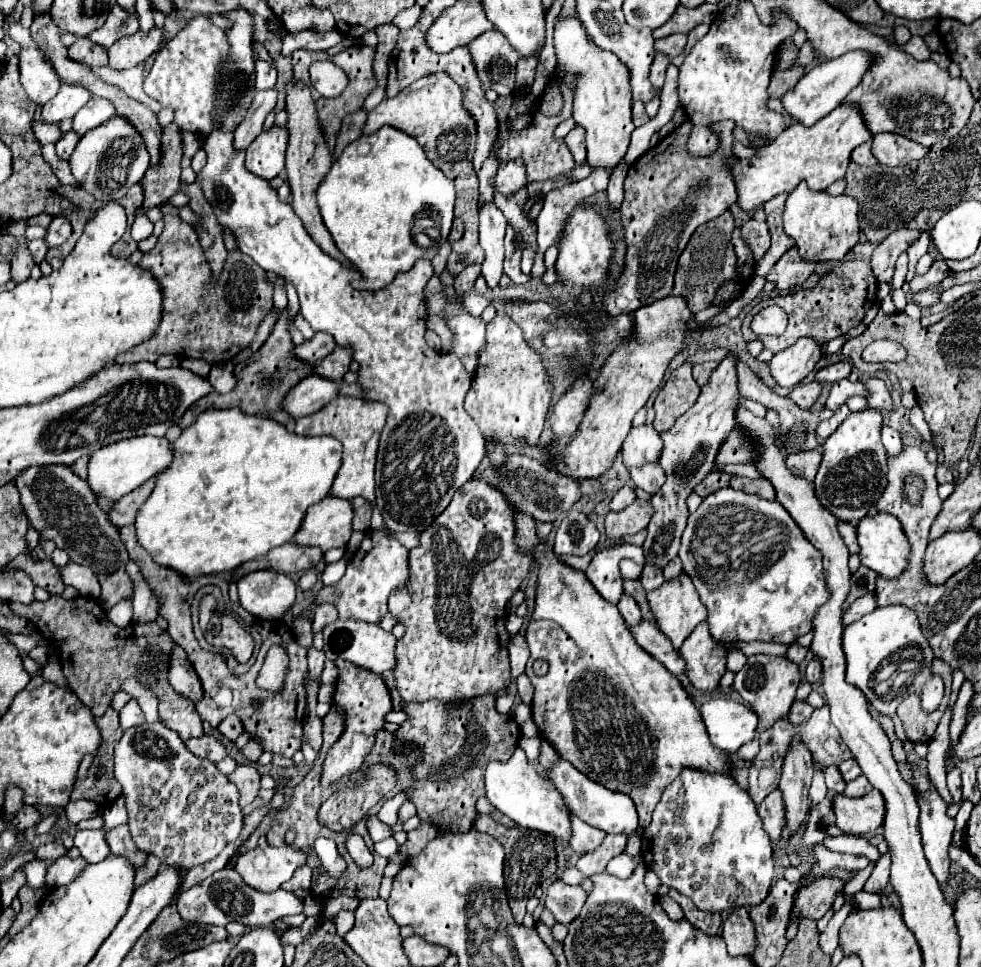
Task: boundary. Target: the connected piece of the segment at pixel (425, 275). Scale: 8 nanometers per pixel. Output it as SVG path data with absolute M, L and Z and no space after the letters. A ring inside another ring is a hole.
M214 130L206 138L204 150L208 154L208 162L196 176L196 182L202 186L204 196L214 208L218 222L234 232L240 250L248 254L266 272L274 272L282 276L286 282L294 284L300 298L300 312L308 320L308 324L316 332L330 334L338 346L352 348L352 358L360 364L358 386L364 388L362 398L378 400L386 404L390 410L386 426L380 436L376 458L376 492L384 524L392 532L424 532L436 520L436 516L440 516L446 510L454 492L472 478L474 470L484 458L482 448L486 446L480 428L464 410L464 396L470 388L472 378L464 370L460 358L456 358L450 352L436 352L424 340L428 314L426 300L422 310L422 290L426 282L432 278L432 264L426 260L418 262L414 270L398 274L392 284L378 292L352 288L350 280L356 280L358 272L342 266L338 260L322 252L322 248L306 232L302 220L294 214L292 206L280 202L276 190L272 190L266 180L246 172L244 152L232 148L232 140L234 136L222 130ZM416 456L422 458L420 466L410 464L410 460Z

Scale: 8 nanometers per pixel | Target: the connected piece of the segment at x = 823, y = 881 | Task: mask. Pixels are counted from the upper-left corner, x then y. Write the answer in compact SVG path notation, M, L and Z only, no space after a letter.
M820 878L810 882L806 888L798 888L798 892L794 894L790 918L820 920L832 908L836 894L842 890L844 884L838 878Z

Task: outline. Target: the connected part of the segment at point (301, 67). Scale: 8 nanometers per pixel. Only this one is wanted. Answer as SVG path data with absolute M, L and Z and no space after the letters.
M296 50L292 54L292 64L294 64L294 78L306 82L310 86L310 74L308 68L316 60L326 60L326 52L312 52L312 50Z

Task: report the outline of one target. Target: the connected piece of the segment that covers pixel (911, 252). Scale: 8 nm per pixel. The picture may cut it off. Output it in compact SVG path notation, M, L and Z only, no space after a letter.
M922 231L920 240L916 240L907 250L908 255L908 282L916 276L915 267L918 260L927 253L929 245L929 232Z

